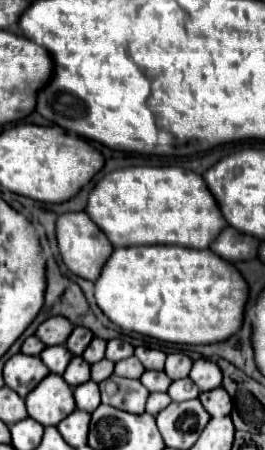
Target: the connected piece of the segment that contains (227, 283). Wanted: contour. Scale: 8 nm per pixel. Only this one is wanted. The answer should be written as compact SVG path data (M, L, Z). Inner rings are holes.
M179 246L115 248L95 282L95 300L111 322L123 330L133 330L175 344L217 344L237 334L245 320L247 298L249 284L231 262L211 254L211 250L191 250Z

